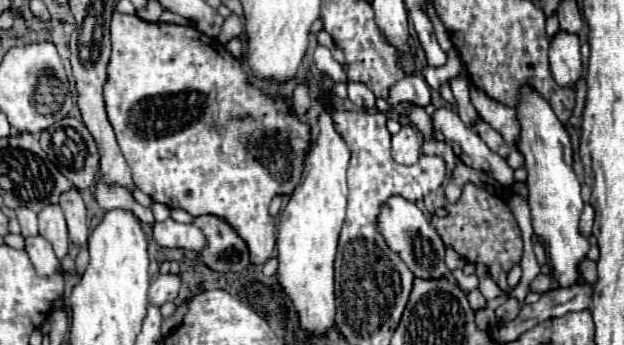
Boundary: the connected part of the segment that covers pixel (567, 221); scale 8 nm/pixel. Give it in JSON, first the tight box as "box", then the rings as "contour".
{"box":[518,88,590,288],"contour":[[[522,88],[522,104],[518,104],[518,120],[522,124],[522,134],[518,140],[518,150],[526,158],[528,170],[528,204],[532,210],[532,226],[540,244],[546,250],[548,264],[552,266],[554,280],[558,286],[568,288],[576,284],[580,272],[578,266],[590,250],[590,240],[580,234],[578,220],[582,214],[582,194],[580,180],[572,172],[572,146],[562,122],[554,116],[552,108],[530,88]]]}

